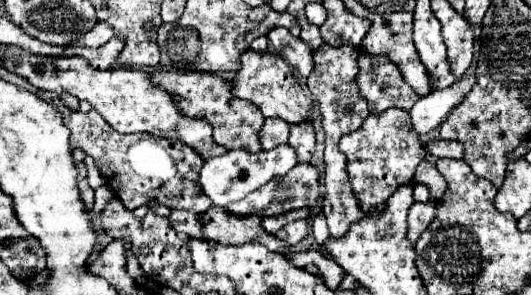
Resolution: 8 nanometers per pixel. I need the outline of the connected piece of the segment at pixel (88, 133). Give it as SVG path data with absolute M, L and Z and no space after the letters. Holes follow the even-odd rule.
M32 89L32 91L40 95L42 99L54 103L64 113L66 125L72 129L72 135L70 135L72 147L80 147L86 153L96 153L94 149L106 149L104 153L108 155L90 155L90 157L94 159L102 177L110 181L112 191L124 203L126 209L136 209L140 205L146 205L148 199L158 199L162 205L170 209L192 209L198 213L204 213L210 207L208 199L202 195L196 183L196 171L200 171L204 161L188 145L172 141L172 139L154 137L154 135L118 133L94 109L88 115L78 111L78 117L76 117L76 113L70 113L56 95L44 93L38 89ZM100 135L102 139L98 141Z

